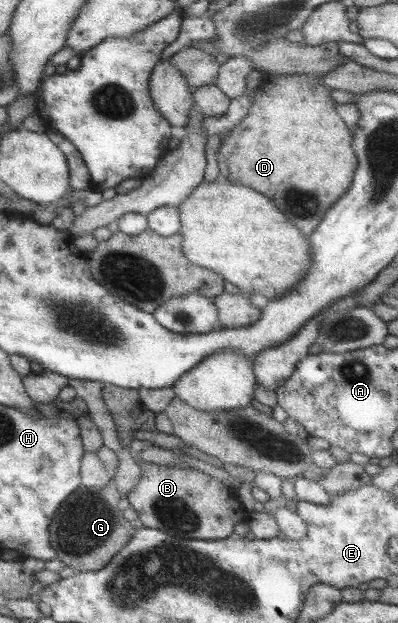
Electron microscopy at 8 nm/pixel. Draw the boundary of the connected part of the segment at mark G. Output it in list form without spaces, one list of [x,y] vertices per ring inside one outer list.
[[[113,480],[106,486],[86,487],[82,484],[56,513],[52,525],[51,543],[59,551],[59,558],[79,572],[98,572],[126,548],[135,537],[136,527],[124,520],[123,493]]]

